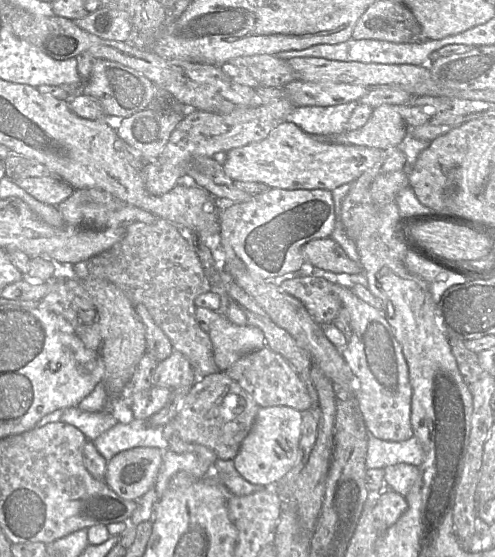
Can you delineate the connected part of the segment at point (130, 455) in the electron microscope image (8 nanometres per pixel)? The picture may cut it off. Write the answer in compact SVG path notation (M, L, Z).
M135 447L121 451L107 461L103 481L122 498L137 501L154 488L162 460L163 451L156 447Z

